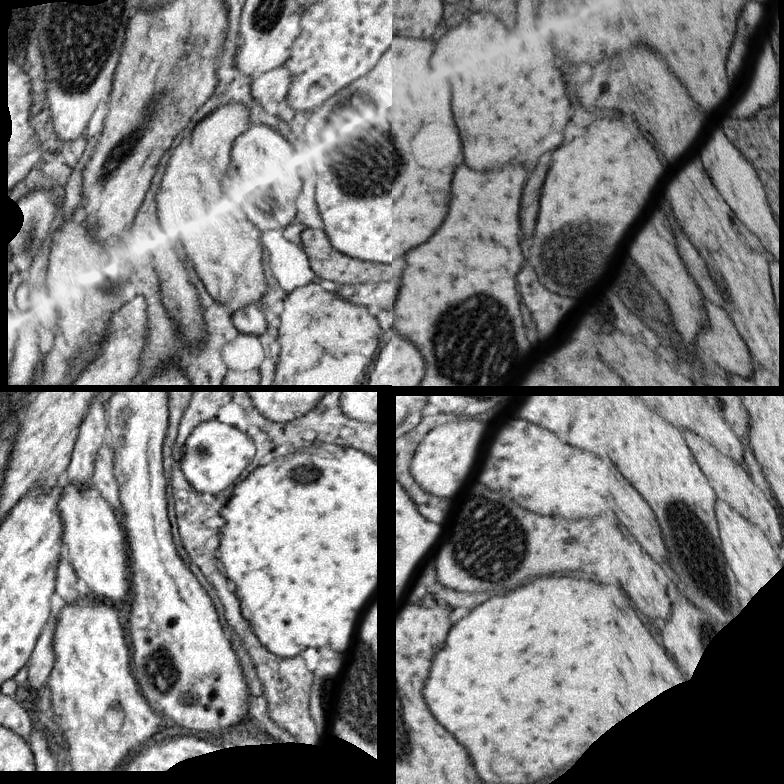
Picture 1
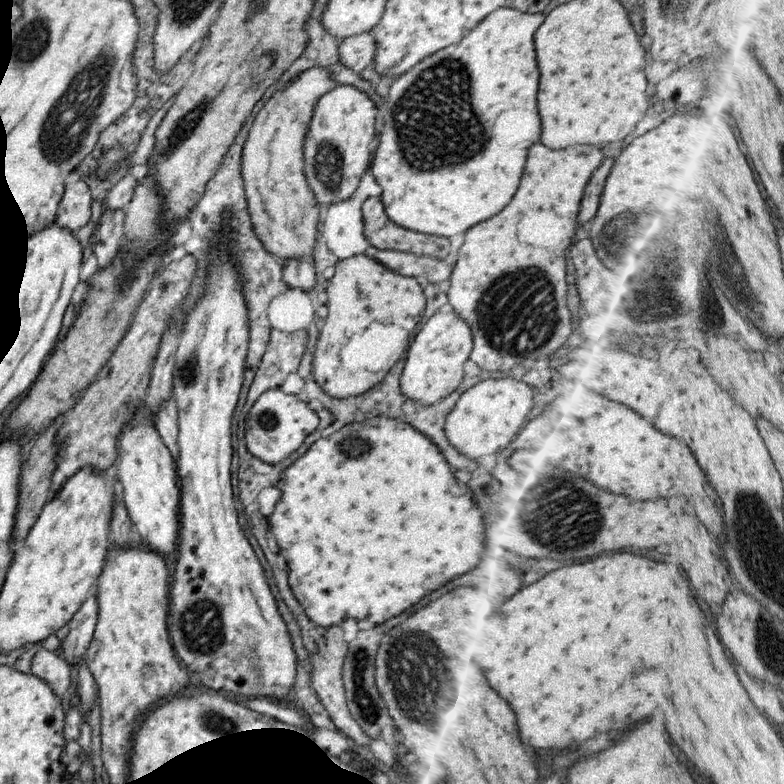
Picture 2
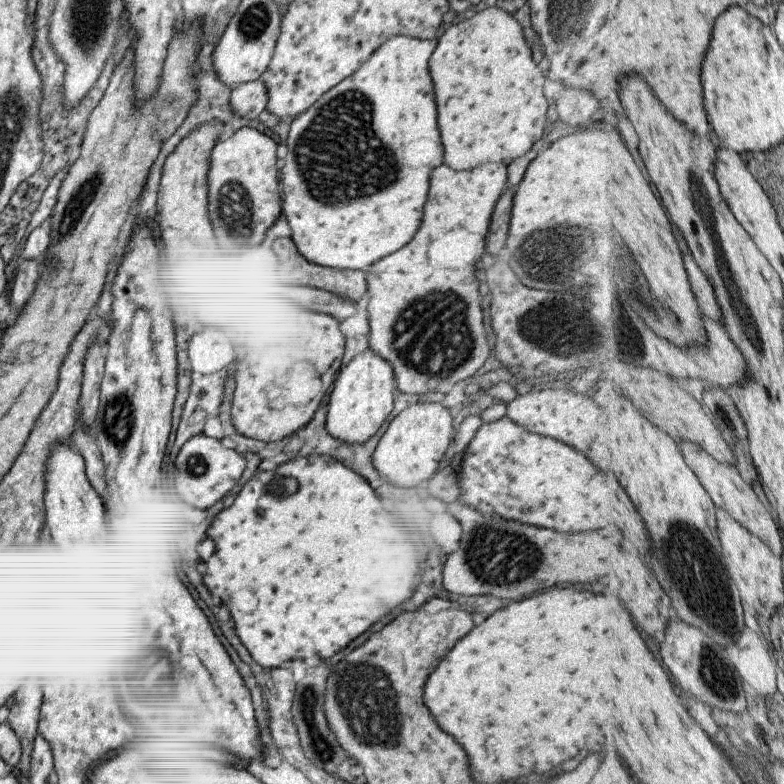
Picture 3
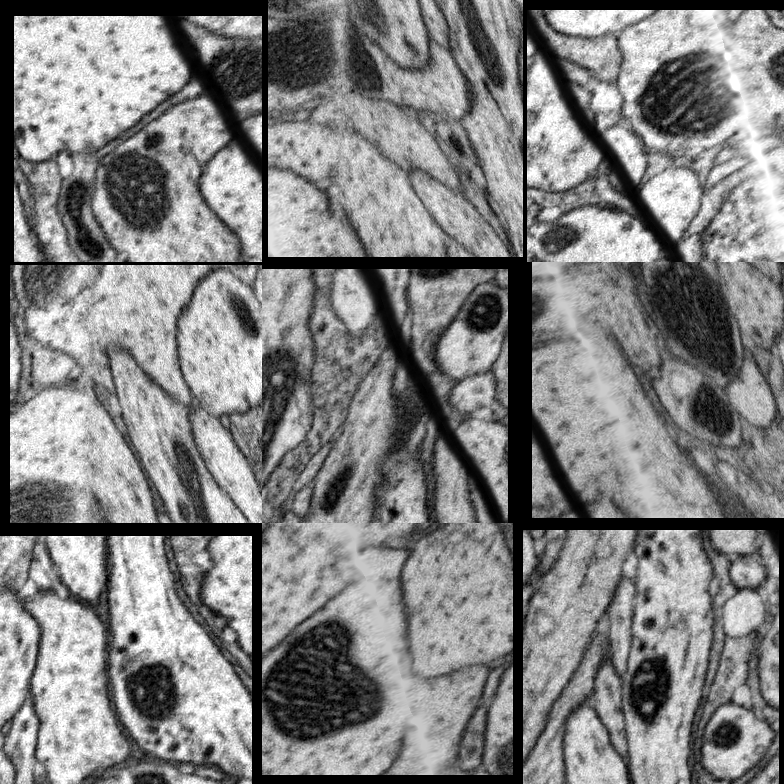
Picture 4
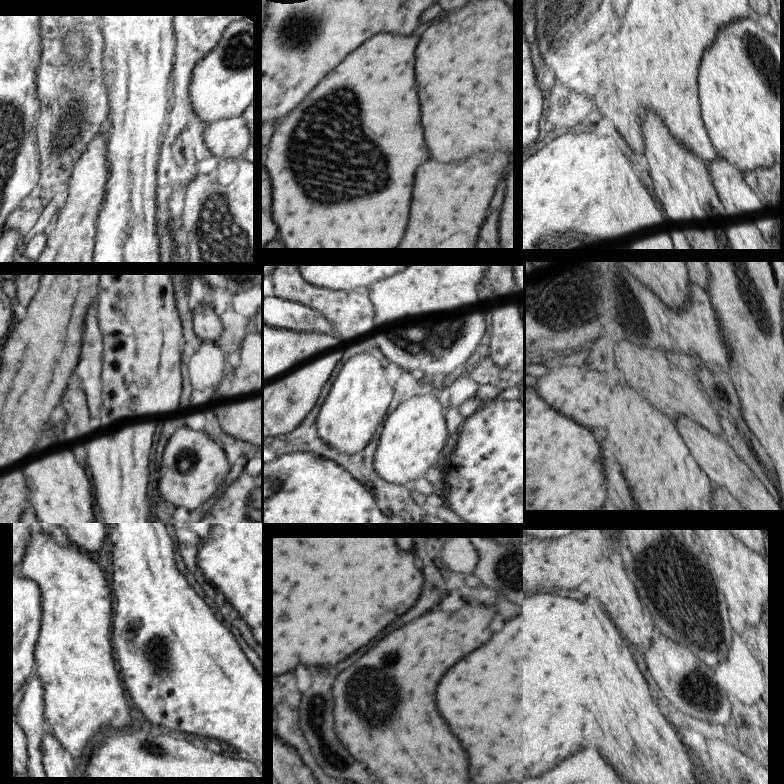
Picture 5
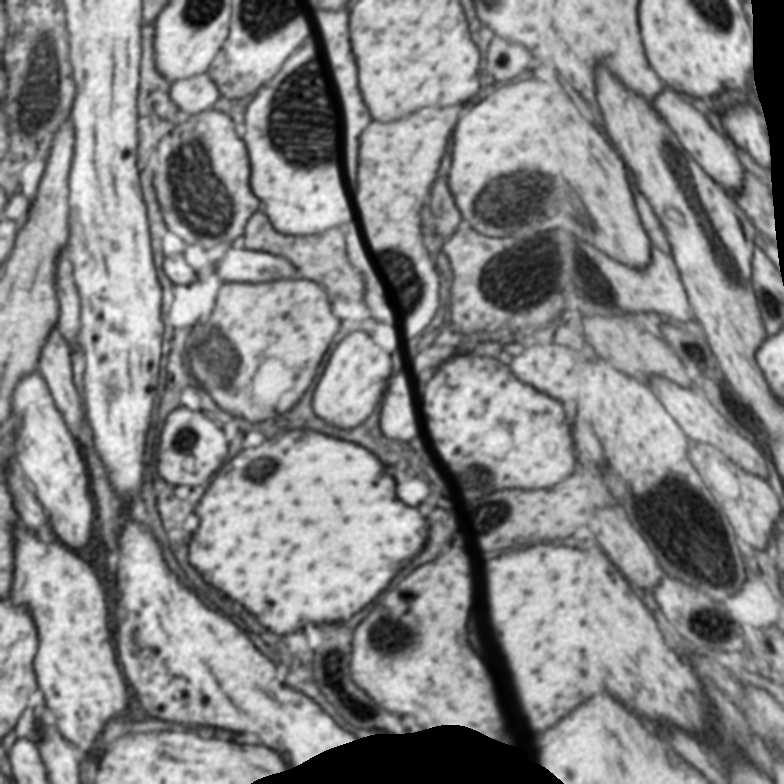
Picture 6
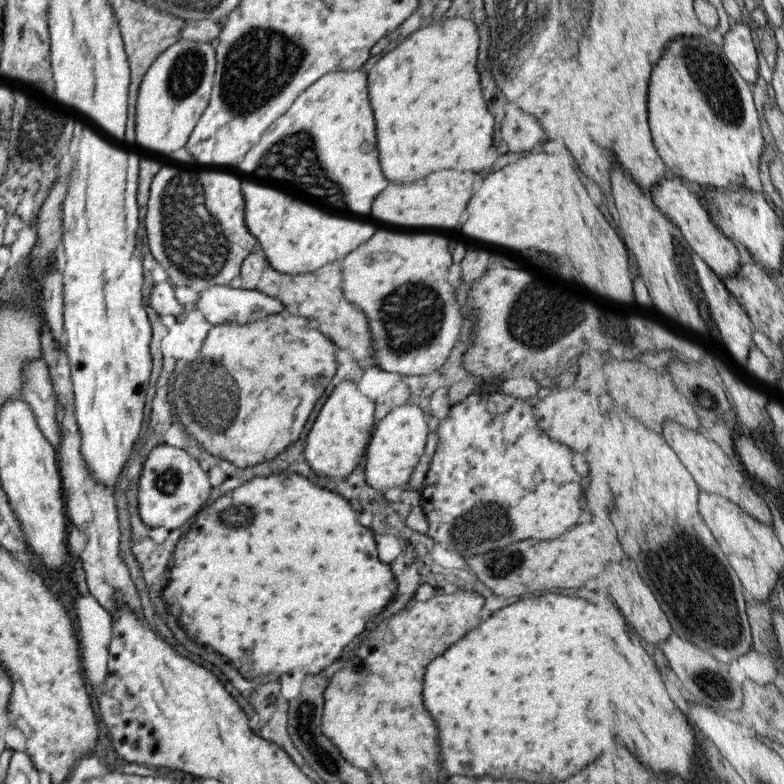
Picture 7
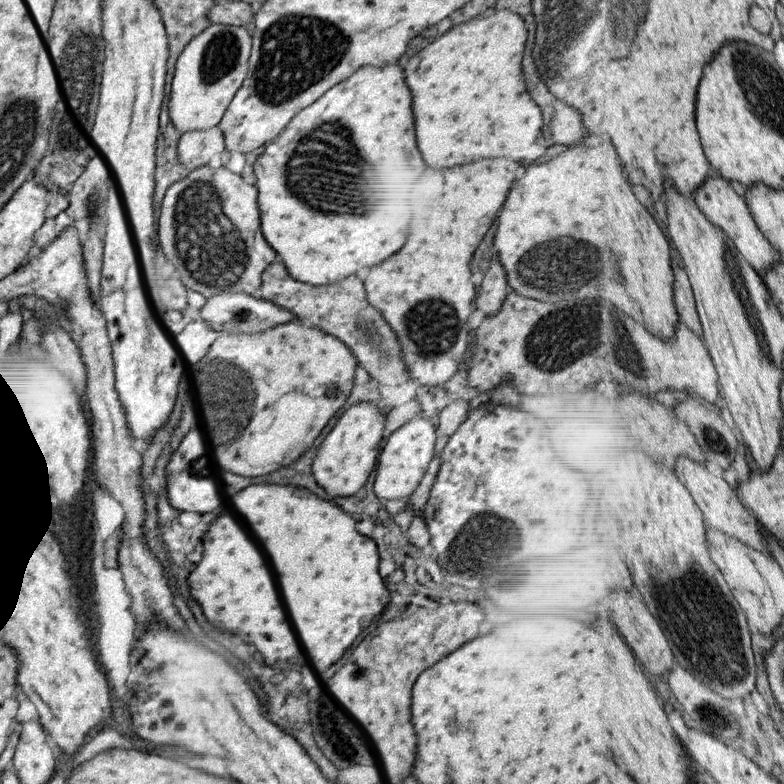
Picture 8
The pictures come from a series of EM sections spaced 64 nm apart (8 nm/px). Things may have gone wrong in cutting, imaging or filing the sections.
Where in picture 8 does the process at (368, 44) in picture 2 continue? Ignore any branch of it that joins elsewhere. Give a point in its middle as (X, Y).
(196, 149)

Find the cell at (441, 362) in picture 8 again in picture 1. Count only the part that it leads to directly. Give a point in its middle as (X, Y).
(461, 308)

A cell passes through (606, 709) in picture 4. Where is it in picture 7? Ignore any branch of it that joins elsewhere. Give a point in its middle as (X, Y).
(39, 392)

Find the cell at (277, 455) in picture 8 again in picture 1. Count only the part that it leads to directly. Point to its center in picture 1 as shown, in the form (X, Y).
(327, 341)

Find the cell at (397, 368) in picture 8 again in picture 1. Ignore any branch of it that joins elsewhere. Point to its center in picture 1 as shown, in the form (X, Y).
(331, 266)

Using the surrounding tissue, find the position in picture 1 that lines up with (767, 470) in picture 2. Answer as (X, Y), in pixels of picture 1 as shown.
(697, 484)

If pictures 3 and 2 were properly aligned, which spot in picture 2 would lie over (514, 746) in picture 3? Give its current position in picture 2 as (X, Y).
(563, 708)

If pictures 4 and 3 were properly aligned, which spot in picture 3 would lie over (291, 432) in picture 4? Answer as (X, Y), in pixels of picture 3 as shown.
(26, 162)

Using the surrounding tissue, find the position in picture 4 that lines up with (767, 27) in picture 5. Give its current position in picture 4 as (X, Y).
(247, 283)

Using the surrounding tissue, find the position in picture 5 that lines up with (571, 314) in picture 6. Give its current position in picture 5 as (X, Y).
(607, 342)

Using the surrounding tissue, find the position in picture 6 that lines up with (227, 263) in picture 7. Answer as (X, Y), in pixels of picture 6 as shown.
(231, 226)

